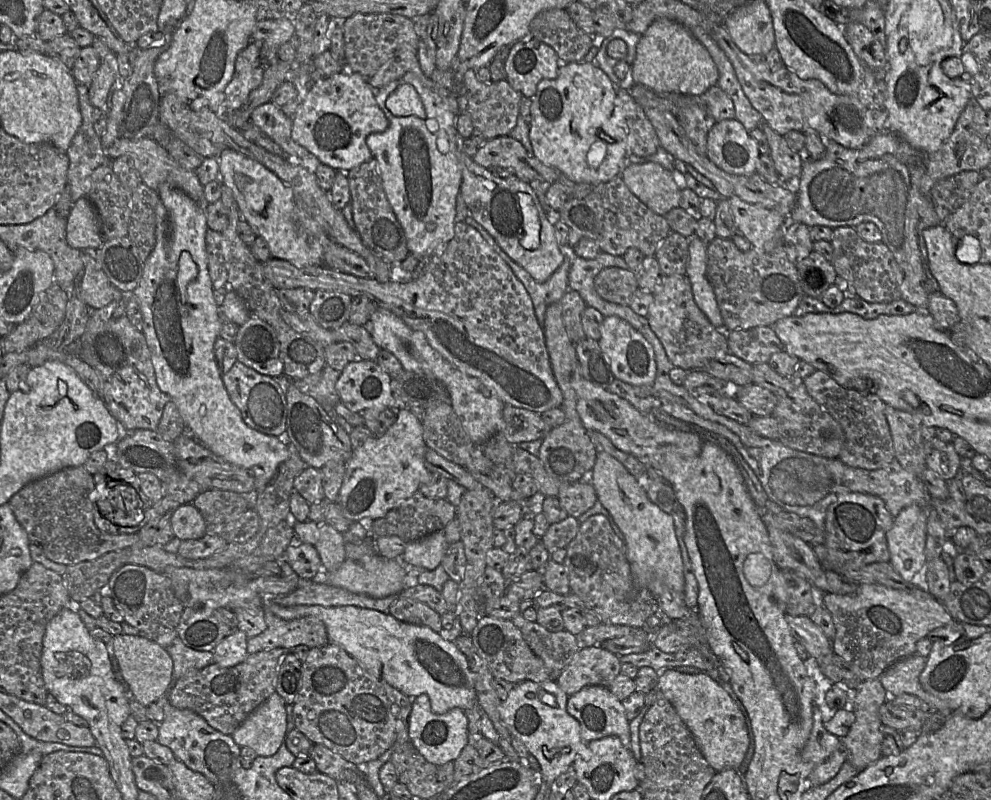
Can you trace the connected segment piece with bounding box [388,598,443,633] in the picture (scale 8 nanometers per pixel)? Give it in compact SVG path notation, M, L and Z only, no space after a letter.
M398 598L390 605L388 613L400 621L427 626L438 633L443 630L441 615L427 604L414 599Z

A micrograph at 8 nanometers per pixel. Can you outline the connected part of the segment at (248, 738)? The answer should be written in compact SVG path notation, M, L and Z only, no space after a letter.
M274 692L231 734L240 747L248 747L259 756L272 756L287 734L286 702Z

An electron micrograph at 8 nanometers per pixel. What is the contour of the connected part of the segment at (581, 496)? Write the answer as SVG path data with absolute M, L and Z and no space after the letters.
M588 480L561 485L557 497L568 515L575 518L585 513L598 500L596 491Z

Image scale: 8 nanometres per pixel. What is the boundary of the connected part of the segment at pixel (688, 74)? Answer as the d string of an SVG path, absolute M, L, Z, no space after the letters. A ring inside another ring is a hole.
M659 18L641 35L630 77L655 92L701 95L717 85L719 74L707 49L683 25Z

